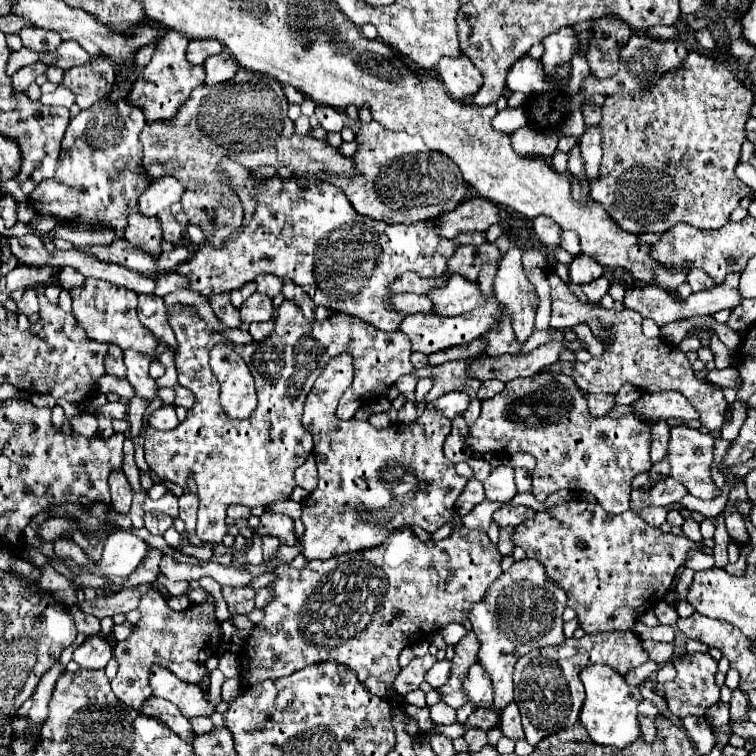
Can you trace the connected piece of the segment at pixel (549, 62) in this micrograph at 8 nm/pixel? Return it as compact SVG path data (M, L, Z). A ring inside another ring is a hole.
M571 27L559 29L557 33L551 33L549 37L543 39L545 53L541 57L547 75L551 77L555 73L555 67L559 63L569 63L575 53L579 53L579 41L575 37L577 33Z

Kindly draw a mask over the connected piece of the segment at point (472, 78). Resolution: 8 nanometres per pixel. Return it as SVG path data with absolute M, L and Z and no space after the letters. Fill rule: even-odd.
M441 57L437 65L437 75L453 99L463 99L465 95L475 95L483 85L481 71L469 61L469 57Z

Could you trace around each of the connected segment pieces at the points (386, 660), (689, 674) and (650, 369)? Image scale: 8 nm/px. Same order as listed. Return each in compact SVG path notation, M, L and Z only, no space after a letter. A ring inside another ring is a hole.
M461 527L459 531L455 531L451 537L443 539L443 541L421 541L419 537L413 535L413 531L409 529L397 529L393 531L385 543L377 545L377 547L371 547L371 549L365 549L365 551L357 551L357 553L343 553L343 555L337 555L337 557L331 557L327 561L309 561L309 565L301 571L297 569L291 569L289 565L279 565L275 569L277 573L277 581L271 585L275 589L275 601L271 601L267 607L265 607L265 617L263 621L259 621L255 625L255 629L251 631L247 643L243 645L241 653L239 653L239 663L241 663L241 675L247 677L247 683L249 685L257 685L257 683L263 683L267 679L281 679L281 677L287 677L291 675L293 671L297 669L303 669L305 665L313 665L313 663L323 663L323 661L333 661L333 663L341 663L349 669L353 669L359 677L359 681L365 685L367 691L371 691L373 695L381 697L381 699L397 699L397 693L393 689L393 681L397 679L399 671L401 671L401 665L399 665L399 653L405 649L405 647L411 647L413 643L421 641L421 639L427 639L427 631L439 631L441 627L449 625L449 623L463 623L467 617L469 617L469 609L473 603L481 601L481 597L485 595L487 587L503 573L499 563L501 563L501 553L497 551L497 547L489 541L487 533L485 531L479 531L479 529L467 529L467 527Z
M693 653L683 655L673 661L677 669L677 677L671 683L665 683L665 701L669 703L669 711L673 719L683 719L687 715L705 717L705 711L719 701L719 687L715 683L717 661L709 657L709 653Z
M551 273L549 275L551 285L551 297L553 297L553 313L551 313L551 327L573 327L579 323L589 325L595 339L599 339L605 345L605 353L601 357L593 357L587 363L581 361L557 361L553 365L547 365L541 373L563 373L573 377L577 387L585 393L617 393L623 383L633 383L641 391L653 393L653 391L679 391L683 393L693 407L699 411L701 425L709 427L711 431L719 431L723 427L723 413L727 407L727 399L723 395L723 389L713 387L707 381L697 379L691 361L683 351L679 351L675 345L667 345L661 339L647 339L641 333L641 321L643 317L637 311L623 309L603 309L591 303L581 303L565 285L563 281Z

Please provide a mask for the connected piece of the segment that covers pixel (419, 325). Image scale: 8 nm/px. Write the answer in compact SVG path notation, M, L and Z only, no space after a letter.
M485 263L479 271L477 279L485 279L485 283L477 283L481 287L481 293L487 297L483 307L477 307L465 315L457 315L457 317L433 317L431 313L417 313L417 315L407 315L403 317L399 329L411 339L413 351L421 351L425 355L435 353L435 351L443 351L455 345L467 345L473 339L485 335L491 329L497 329L499 321L501 321L501 313L497 311L497 299L493 297L493 279L497 273L497 263Z

